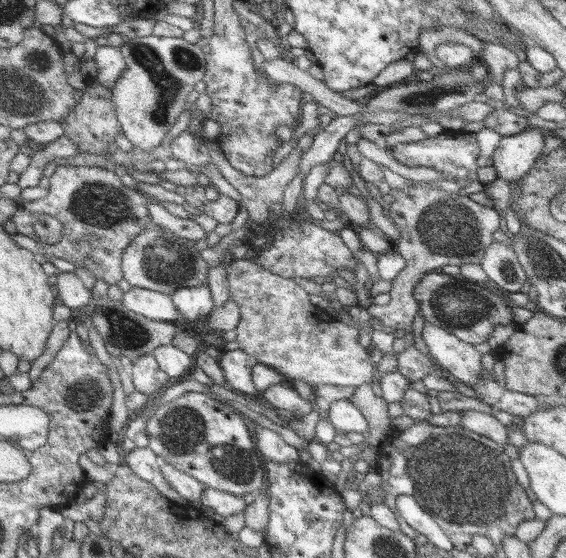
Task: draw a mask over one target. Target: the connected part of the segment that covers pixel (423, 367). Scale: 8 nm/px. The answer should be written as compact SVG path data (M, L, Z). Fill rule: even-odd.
M416 346L406 348L404 352L397 356L398 368L409 381L416 382L416 380L423 380L428 374L438 374L443 376L441 367L438 367L426 354L422 354Z

